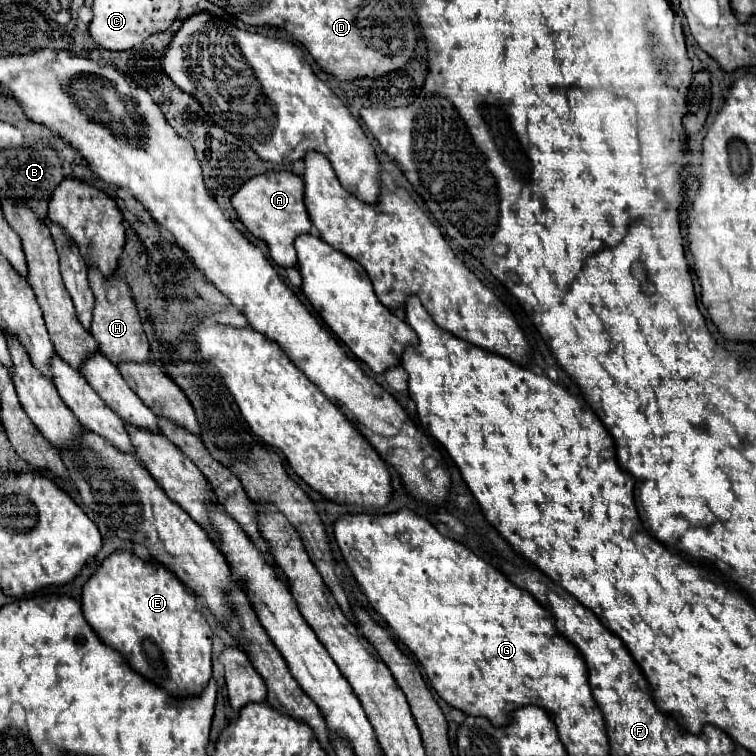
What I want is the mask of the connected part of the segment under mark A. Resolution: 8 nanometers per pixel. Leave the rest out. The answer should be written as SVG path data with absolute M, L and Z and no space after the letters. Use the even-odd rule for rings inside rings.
M270 172L250 178L234 196L232 206L240 222L248 232L268 244L270 258L282 268L294 268L298 264L294 240L302 234L310 234L312 222L304 206L304 182L292 172Z

